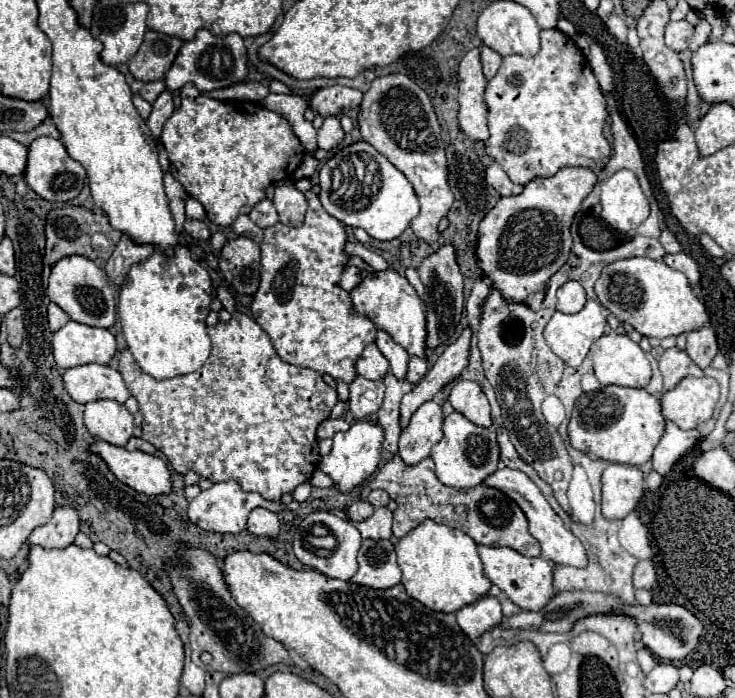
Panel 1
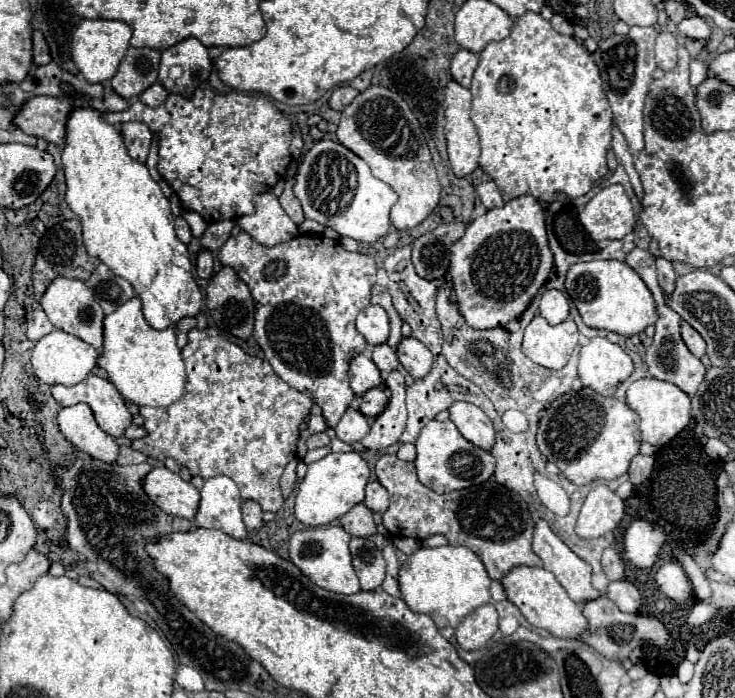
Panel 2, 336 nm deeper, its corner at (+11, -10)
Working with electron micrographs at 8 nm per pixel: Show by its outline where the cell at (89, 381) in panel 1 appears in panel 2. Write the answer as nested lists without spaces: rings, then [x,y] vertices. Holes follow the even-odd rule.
[[[87,375],[81,383],[71,387],[53,385],[51,393],[61,407],[87,403],[97,419],[97,425],[113,437],[121,437],[125,429],[131,425],[131,413],[125,407],[123,397],[107,379]]]

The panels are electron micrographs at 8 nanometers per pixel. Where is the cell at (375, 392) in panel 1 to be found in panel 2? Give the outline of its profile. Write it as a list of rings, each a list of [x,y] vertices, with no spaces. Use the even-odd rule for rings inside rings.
[[[349,407],[349,409],[345,411],[345,415],[341,417],[341,421],[337,423],[335,433],[337,433],[337,437],[339,437],[341,441],[345,441],[345,443],[361,441],[361,439],[369,433],[369,421],[367,421],[367,417],[365,417],[361,411]]]

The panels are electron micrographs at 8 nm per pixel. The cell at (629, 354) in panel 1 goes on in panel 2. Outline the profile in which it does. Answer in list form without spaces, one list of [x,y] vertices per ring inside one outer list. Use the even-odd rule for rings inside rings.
[[[593,337],[581,347],[579,381],[601,395],[613,395],[617,385],[633,373],[633,361],[621,345]]]

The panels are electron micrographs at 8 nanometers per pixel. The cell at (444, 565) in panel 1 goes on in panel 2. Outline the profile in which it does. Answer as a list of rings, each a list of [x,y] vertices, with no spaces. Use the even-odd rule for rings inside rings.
[[[453,545],[421,547],[413,555],[409,555],[407,561],[399,569],[399,589],[401,589],[403,601],[407,603],[407,607],[413,613],[431,615],[439,627],[457,627],[469,611],[473,611],[481,605],[487,605],[491,601],[489,583],[491,583],[491,579],[485,571],[481,559],[469,547],[453,547]]]

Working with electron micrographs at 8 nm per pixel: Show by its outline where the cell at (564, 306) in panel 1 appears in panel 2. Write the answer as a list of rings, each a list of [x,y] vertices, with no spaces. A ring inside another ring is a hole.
[[[557,289],[545,291],[541,295],[539,313],[541,313],[541,317],[547,319],[549,325],[559,325],[559,323],[563,323],[569,317],[569,301]]]

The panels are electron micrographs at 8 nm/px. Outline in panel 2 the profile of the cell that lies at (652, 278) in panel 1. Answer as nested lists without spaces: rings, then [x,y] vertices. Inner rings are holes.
[[[623,261],[575,263],[573,267],[569,267],[565,287],[575,307],[579,309],[583,323],[589,327],[631,337],[639,335],[649,325],[655,325],[655,321],[659,319],[653,293],[647,289],[639,273]]]

